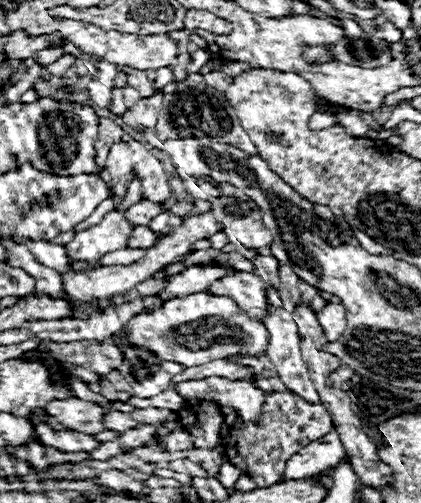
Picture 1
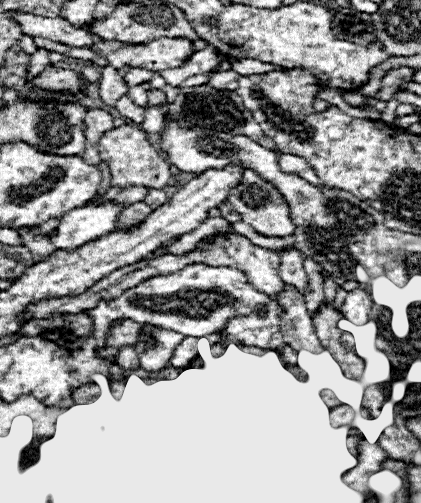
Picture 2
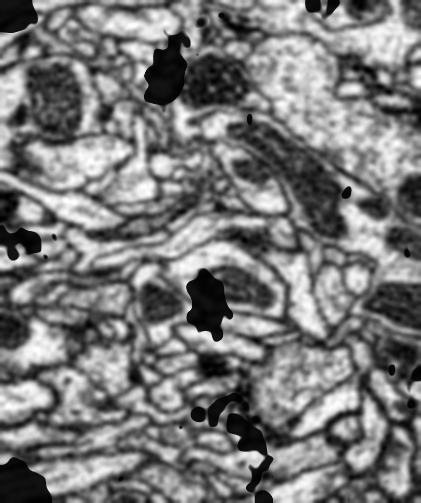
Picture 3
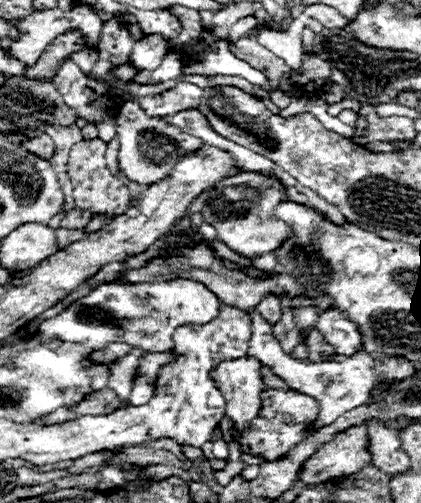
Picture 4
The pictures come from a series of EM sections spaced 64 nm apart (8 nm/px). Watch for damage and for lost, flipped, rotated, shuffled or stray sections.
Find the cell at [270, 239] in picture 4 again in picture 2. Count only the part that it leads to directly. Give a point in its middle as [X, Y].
[258, 201]

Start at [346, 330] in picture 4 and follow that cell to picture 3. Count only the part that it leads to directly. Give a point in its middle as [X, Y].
[358, 276]

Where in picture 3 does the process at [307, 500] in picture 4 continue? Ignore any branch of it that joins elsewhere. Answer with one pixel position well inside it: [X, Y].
[363, 456]

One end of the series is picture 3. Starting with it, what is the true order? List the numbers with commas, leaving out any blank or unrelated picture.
3, 1, 2, 4

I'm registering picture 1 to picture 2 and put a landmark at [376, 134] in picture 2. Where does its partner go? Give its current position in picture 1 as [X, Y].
[363, 150]

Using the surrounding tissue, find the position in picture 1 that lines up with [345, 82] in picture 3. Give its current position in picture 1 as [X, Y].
[320, 117]

